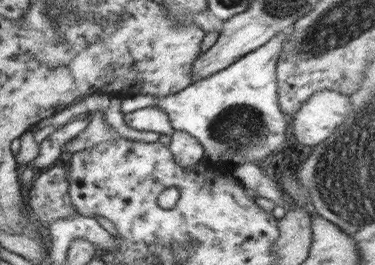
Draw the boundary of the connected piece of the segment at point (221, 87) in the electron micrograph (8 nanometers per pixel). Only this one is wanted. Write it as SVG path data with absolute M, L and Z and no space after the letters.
M290 27L281 30L262 47L247 53L226 69L193 81L178 93L160 97L159 100L156 100L154 107L158 107L160 111L164 111L169 115L175 130L189 133L202 144L203 159L222 162L222 155L232 155L233 157L237 151L241 151L245 155L246 162L265 164L271 155L281 149L282 142L288 138L286 136L288 123L284 113L280 110L277 96L276 63L282 44L287 40L290 30Z

